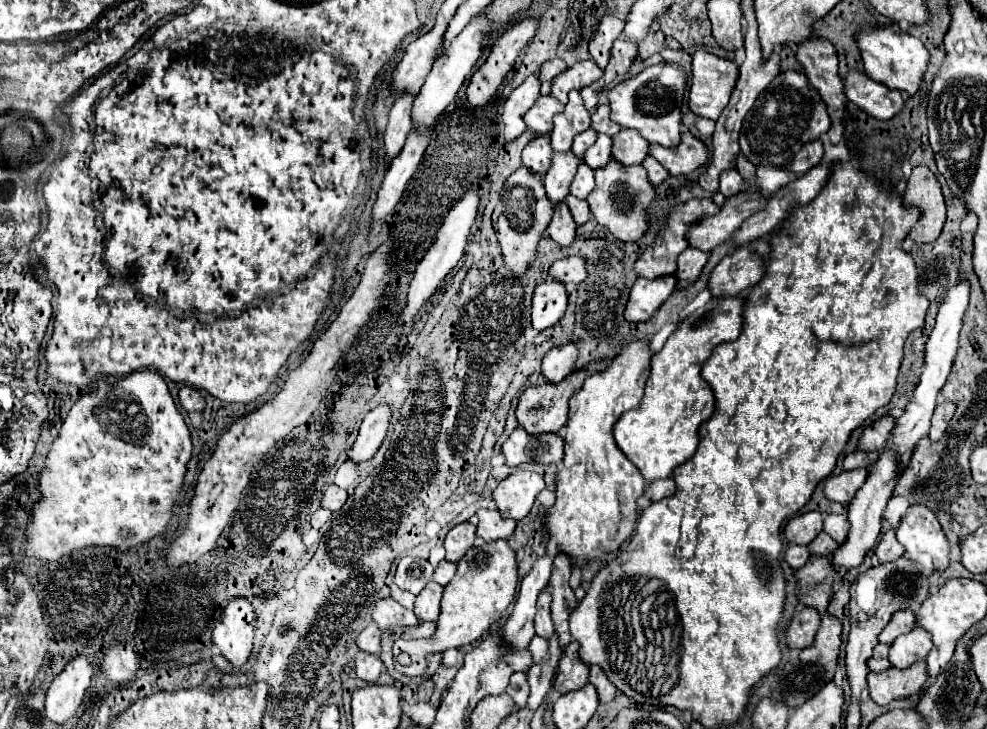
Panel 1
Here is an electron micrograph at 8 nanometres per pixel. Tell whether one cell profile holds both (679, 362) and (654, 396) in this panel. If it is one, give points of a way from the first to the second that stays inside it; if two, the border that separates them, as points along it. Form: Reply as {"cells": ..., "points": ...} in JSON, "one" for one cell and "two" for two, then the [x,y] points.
{"cells":"one","points":[[654,395]]}

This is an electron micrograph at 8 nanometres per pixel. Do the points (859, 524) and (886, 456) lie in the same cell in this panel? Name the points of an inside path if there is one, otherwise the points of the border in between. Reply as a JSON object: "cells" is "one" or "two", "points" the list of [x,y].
{"cells":"one","points":[[859,518]]}

